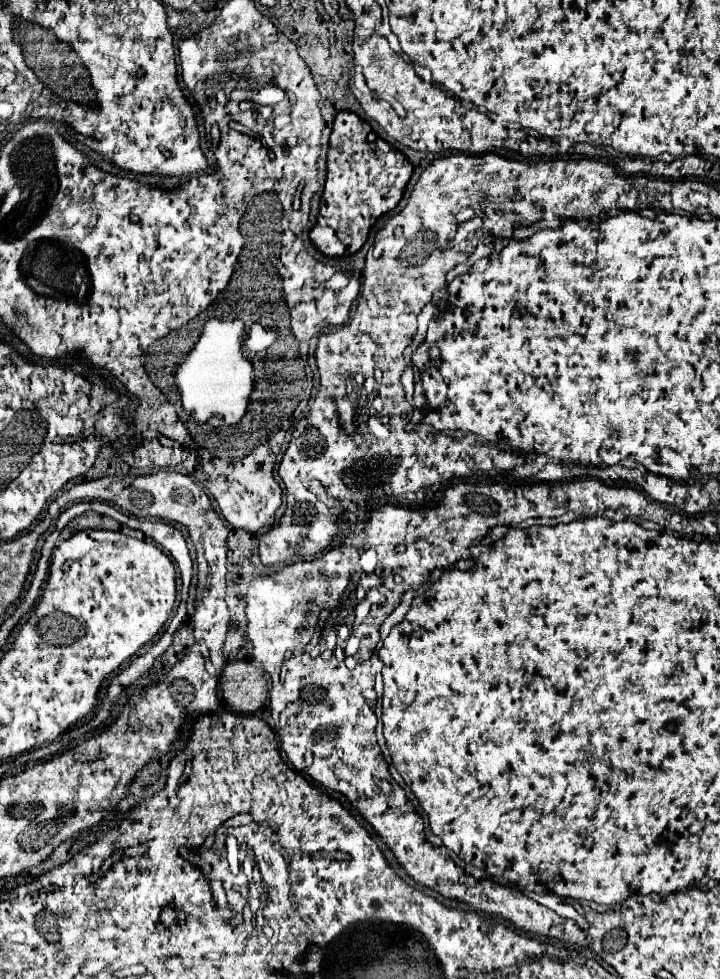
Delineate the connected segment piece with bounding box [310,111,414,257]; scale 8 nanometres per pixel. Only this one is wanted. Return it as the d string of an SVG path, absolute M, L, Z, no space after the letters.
M338 111L330 135L326 161L328 175L322 191L318 223L310 231L312 243L324 255L344 257L356 253L366 243L372 225L400 203L404 187L412 177L412 163L400 151L392 155L392 147L370 135L372 127L364 119L350 111Z

